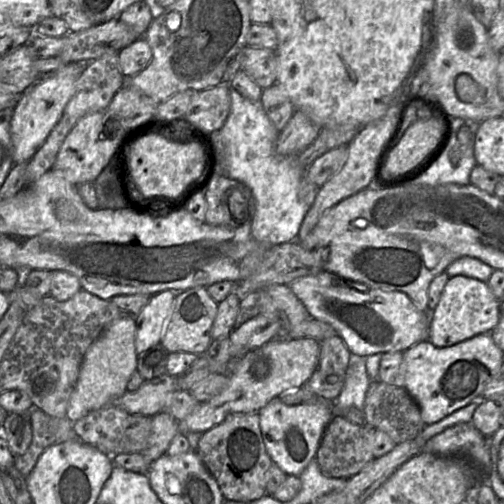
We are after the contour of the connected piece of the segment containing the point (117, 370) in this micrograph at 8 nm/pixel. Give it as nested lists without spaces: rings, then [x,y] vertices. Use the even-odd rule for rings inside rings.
[[[126,316],[110,324],[88,348],[67,406],[66,417],[72,423],[94,410],[111,405],[126,392],[127,383],[137,368],[135,337],[135,317]]]

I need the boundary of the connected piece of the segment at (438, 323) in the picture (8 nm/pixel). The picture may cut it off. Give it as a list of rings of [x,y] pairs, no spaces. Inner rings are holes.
[[[462,275],[449,278],[436,308],[430,313],[428,341],[439,348],[489,334],[500,320],[499,300],[488,284]]]

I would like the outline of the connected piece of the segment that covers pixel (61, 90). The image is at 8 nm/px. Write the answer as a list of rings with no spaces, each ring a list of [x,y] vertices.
[[[88,63],[68,64],[57,76],[36,82],[20,96],[10,121],[14,165],[28,162],[47,139],[62,117],[66,105],[74,96],[77,80],[87,68]]]

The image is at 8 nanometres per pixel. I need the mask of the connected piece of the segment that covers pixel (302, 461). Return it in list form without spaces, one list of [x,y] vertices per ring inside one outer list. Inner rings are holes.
[[[280,397],[272,399],[259,410],[260,429],[266,451],[272,462],[288,476],[299,476],[315,458],[323,433],[335,417],[342,417],[352,424],[365,425],[362,410],[354,407],[340,409],[336,404],[298,404],[287,405]]]

